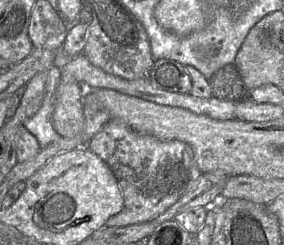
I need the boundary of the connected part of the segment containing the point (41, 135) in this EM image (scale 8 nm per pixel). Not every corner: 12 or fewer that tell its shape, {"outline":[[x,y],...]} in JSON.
{"outline":[[49,69],[42,104],[23,124],[44,148],[61,138],[52,122],[60,69]]}

